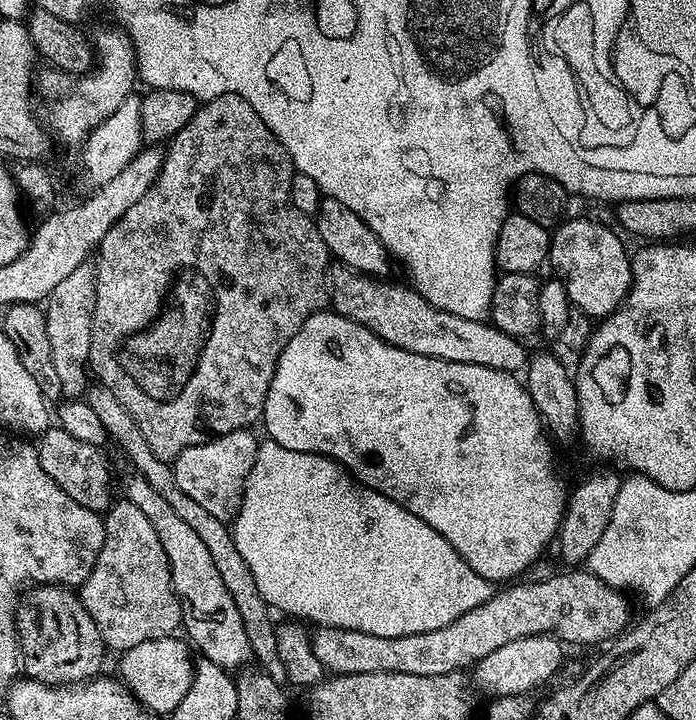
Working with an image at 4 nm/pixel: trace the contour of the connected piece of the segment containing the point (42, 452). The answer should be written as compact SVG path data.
M49 426L39 437L36 453L42 462L42 470L46 470L46 474L50 474L50 478L54 478L54 482L58 482L58 486L78 502L78 506L86 506L86 510L101 514L112 507L112 472L99 447L74 438L59 426Z

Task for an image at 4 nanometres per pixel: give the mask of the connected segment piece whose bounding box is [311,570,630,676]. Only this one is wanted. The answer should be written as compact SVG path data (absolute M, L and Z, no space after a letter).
M564 570L557 576L548 576L545 580L532 580L529 584L512 582L497 591L482 606L474 606L462 614L462 618L454 618L450 626L442 626L442 630L430 630L426 634L410 634L402 638L378 638L374 634L366 634L349 628L317 627L311 633L314 654L329 673L349 676L350 674L374 674L375 672L401 672L402 674L450 674L471 669L486 654L494 654L501 646L507 646L518 638L530 638L538 634L559 636L561 641L572 644L600 644L603 640L611 641L619 637L629 627L628 600L623 591L614 589L602 582L587 570Z

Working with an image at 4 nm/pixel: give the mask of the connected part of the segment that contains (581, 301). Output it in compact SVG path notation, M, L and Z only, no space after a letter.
M568 218L551 233L552 244L548 248L548 259L550 268L556 271L553 272L555 279L566 286L566 294L572 306L593 318L608 316L632 289L630 252L624 249L620 241L621 233L616 232L611 232L606 225L596 220Z

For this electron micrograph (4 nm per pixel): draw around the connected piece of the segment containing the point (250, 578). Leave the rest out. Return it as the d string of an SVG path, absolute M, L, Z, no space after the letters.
M99 382L93 383L87 389L86 401L95 411L96 417L99 417L102 426L105 427L107 437L112 442L114 440L128 455L128 460L136 467L133 469L138 475L146 482L150 482L150 486L154 486L154 490L158 490L158 494L162 494L162 498L166 498L170 510L174 510L174 514L178 514L178 518L182 518L182 522L189 524L193 528L194 534L198 534L199 540L206 545L206 551L214 561L214 567L218 569L222 583L226 586L226 590L230 590L230 598L234 598L234 606L238 606L242 627L246 629L246 639L250 641L252 660L258 665L260 671L265 672L270 678L274 678L274 682L283 685L285 679L289 679L290 673L286 670L286 666L278 654L278 638L276 637L278 624L277 621L272 621L273 609L269 608L268 603L262 598L262 594L258 590L258 582L254 582L254 574L250 574L246 560L242 558L242 554L238 554L238 546L234 546L231 527L225 521L214 518L214 514L210 514L199 502L194 502L194 498L190 498L190 494L186 494L186 490L182 490L182 486L178 486L172 473L171 463L158 458L158 454L154 454L154 450L150 450L150 442L146 442L146 434L142 434L142 430L138 430L138 422L134 422L130 410L126 410L126 406L122 406L122 402L118 402L118 398L114 398L114 390L110 390Z

